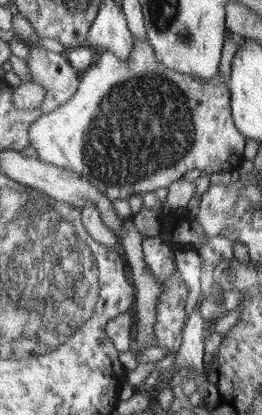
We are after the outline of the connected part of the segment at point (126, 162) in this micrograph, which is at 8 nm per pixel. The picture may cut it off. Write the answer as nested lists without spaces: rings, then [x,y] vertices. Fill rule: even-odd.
[[[133,38],[133,47],[129,54],[129,61],[119,59],[112,51],[98,52],[97,59],[83,72],[80,72],[82,78],[79,80],[79,88],[74,96],[62,107],[58,107],[51,113],[43,113],[38,120],[35,120],[29,128],[30,146],[36,148],[41,161],[55,164],[56,166],[70,169],[76,172],[82,178],[86,178],[92,186],[105,194],[110,200],[127,199],[134,194],[145,194],[146,192],[155,191],[158,188],[168,187],[169,184],[176,180],[182,179],[182,176],[188,170],[198,168],[203,174],[214,177],[219,171],[228,168],[237,168],[241,159],[244,157],[245,136],[237,130],[233,121],[231,111],[231,92],[229,85],[225,83],[223,72],[218,69],[216,76],[210,80],[198,80],[192,75],[182,76],[181,72],[172,70],[162,64],[155,55],[152,45],[148,38],[144,41],[138,41]]]

